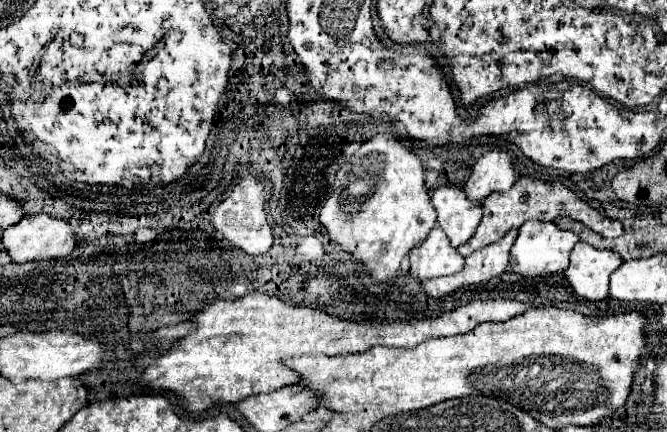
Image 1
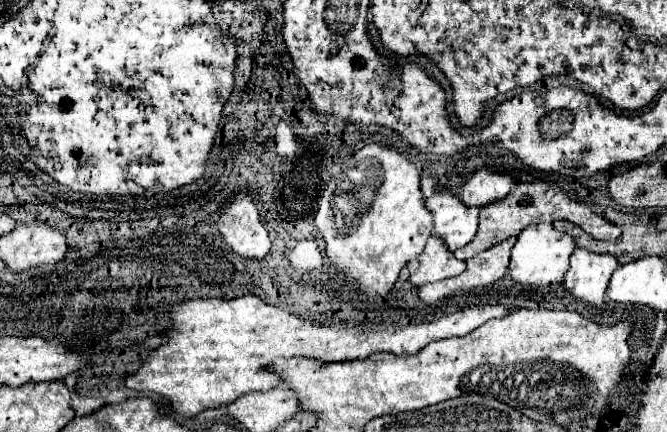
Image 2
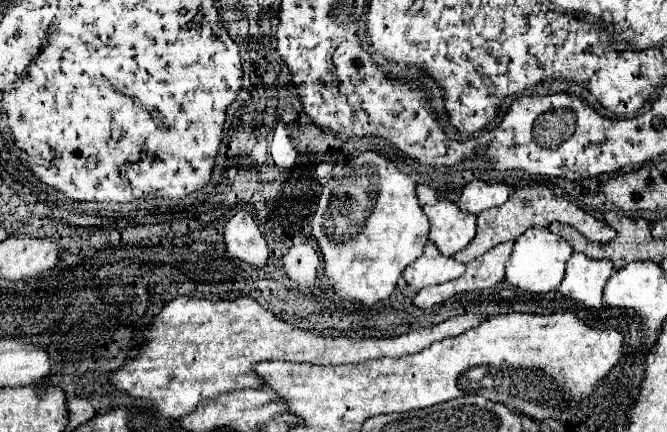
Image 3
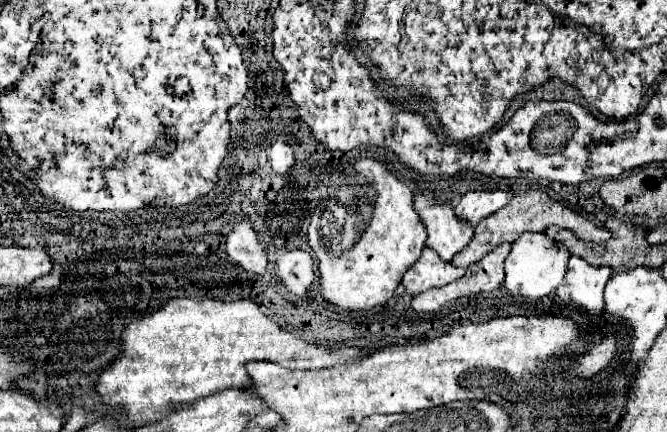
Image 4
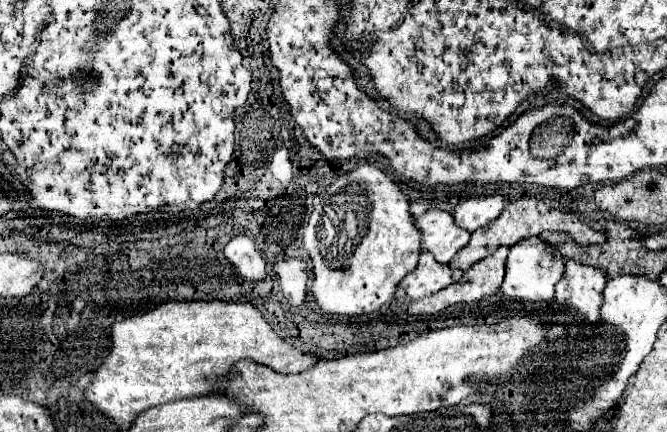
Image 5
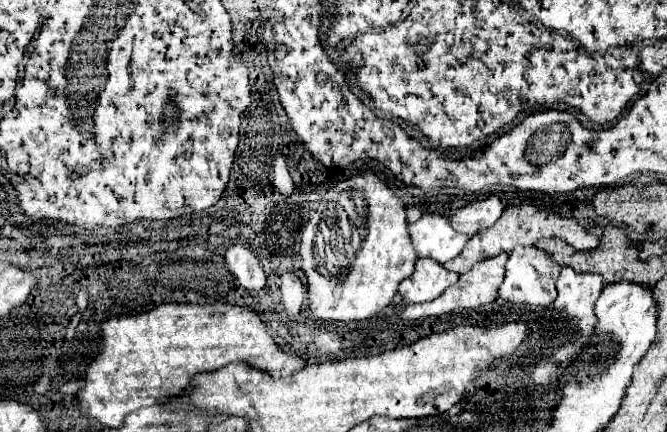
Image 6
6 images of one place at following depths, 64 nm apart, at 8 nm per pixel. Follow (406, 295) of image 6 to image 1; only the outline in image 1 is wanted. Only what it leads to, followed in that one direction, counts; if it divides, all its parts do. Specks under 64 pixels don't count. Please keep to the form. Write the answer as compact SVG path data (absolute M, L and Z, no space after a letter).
M434 226L430 236L410 252L410 272L416 280L424 282L438 276L456 274L464 268L464 258L452 248L448 236L440 226Z

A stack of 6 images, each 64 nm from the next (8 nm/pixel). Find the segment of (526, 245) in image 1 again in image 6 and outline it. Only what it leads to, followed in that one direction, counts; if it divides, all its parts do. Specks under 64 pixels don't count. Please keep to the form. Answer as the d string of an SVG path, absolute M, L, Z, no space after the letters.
M536 246L528 248L514 248L506 262L506 278L500 284L500 298L516 302L516 304L530 304L530 306L550 306L556 300L556 286L554 282L560 276L560 266L548 256L544 250Z

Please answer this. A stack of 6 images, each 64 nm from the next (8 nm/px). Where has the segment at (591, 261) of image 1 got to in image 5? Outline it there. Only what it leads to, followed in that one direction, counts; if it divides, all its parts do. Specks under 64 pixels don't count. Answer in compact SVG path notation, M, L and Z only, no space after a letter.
M566 260L564 278L556 284L556 302L574 308L586 322L600 320L606 272L588 264Z

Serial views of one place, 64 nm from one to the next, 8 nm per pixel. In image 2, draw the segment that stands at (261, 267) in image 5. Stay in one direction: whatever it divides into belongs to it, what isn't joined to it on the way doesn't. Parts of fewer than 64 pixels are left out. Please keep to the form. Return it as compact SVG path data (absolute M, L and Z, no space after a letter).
M246 190L232 196L228 210L218 218L217 227L225 242L244 258L262 260L270 250L272 242L258 212L258 200Z

